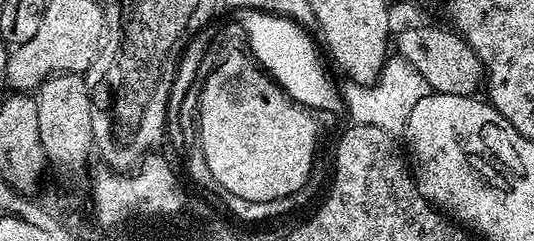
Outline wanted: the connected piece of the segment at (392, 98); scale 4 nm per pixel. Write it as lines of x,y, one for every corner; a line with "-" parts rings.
390,55
386,58
386,66
372,85
358,85
355,81
347,80
346,86
341,86
341,95
345,105
345,116
356,125
380,127
392,138
398,139
406,132
408,115
412,115
412,107
420,103
432,90
424,83
424,75
412,67
403,57

